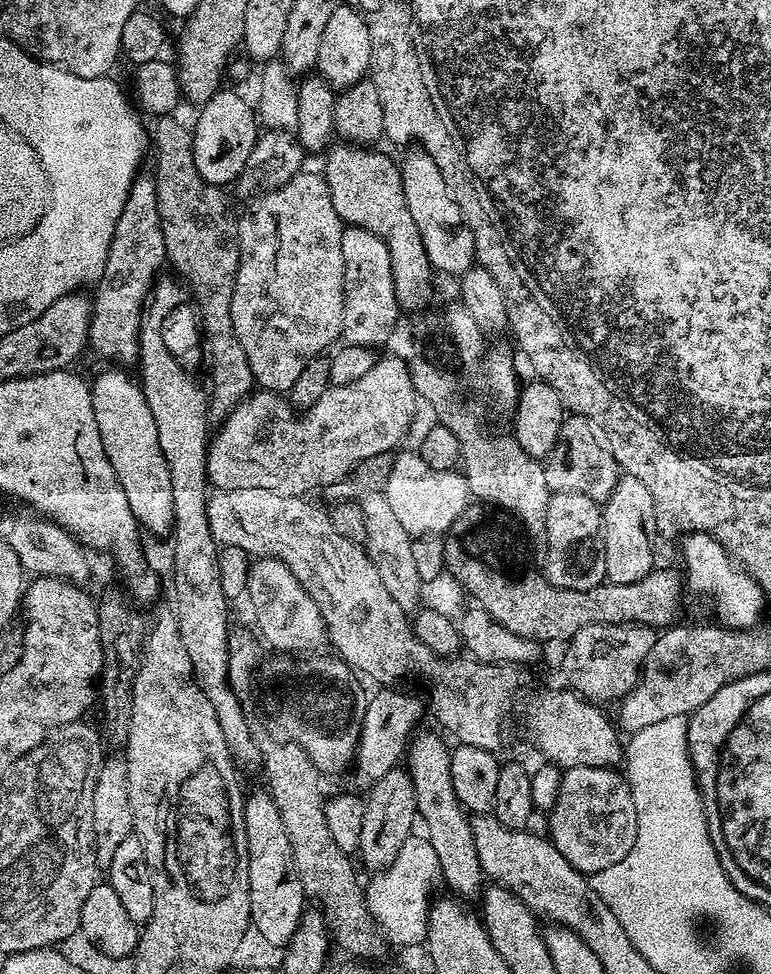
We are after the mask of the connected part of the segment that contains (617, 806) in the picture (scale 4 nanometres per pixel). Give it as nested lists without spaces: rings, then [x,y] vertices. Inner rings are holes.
[[[573,764],[563,769],[560,788],[551,801],[552,817],[548,828],[557,850],[579,872],[595,874],[622,862],[636,841],[638,814],[632,788],[616,768],[595,768]]]

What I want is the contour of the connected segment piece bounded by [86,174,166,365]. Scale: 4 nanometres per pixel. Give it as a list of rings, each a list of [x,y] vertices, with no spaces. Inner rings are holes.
[[[137,175],[128,191],[112,235],[108,258],[98,276],[100,289],[92,300],[92,314],[88,322],[87,347],[92,347],[98,355],[109,356],[112,362],[121,365],[137,363],[140,354],[140,325],[144,319],[146,301],[161,275],[160,267],[165,267],[166,264],[156,182],[151,175],[144,175]]]

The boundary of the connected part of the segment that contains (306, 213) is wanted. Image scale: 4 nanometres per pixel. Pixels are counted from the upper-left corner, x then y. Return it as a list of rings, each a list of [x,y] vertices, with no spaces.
[[[309,170],[301,171],[293,180],[287,180],[280,188],[265,191],[260,201],[248,212],[245,220],[241,219],[238,224],[240,238],[240,265],[236,275],[236,289],[232,299],[232,317],[238,338],[246,350],[246,356],[250,362],[253,381],[261,389],[277,394],[287,393],[290,386],[294,386],[294,378],[302,374],[302,370],[315,356],[327,353],[328,347],[337,339],[341,339],[344,330],[344,259],[342,258],[342,234],[345,225],[339,214],[334,210],[334,202],[328,197],[328,182],[323,175],[316,176]]]

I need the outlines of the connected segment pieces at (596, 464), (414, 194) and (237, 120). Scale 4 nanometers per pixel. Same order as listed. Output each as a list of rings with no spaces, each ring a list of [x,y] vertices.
[[[575,414],[565,419],[558,434],[558,442],[552,453],[546,457],[544,473],[549,492],[581,492],[597,502],[608,501],[617,482],[622,478],[620,466],[596,425],[584,416]]]
[[[415,150],[409,154],[405,160],[402,160],[402,175],[404,178],[404,193],[406,194],[406,202],[410,214],[414,218],[416,225],[420,227],[420,234],[424,238],[424,247],[431,250],[430,259],[437,269],[440,268],[444,272],[456,272],[455,274],[463,274],[468,271],[474,260],[474,252],[471,247],[468,248],[444,248],[448,244],[448,235],[455,230],[456,227],[461,227],[462,217],[460,208],[456,204],[455,198],[448,192],[446,182],[442,178],[442,174],[438,170],[435,162],[429,158],[427,152],[423,150]]]
[[[218,90],[208,100],[203,101],[196,128],[191,129],[194,146],[194,162],[198,165],[198,174],[206,182],[228,186],[228,183],[239,181],[241,172],[248,167],[248,159],[256,144],[258,135],[258,116],[236,92]]]

